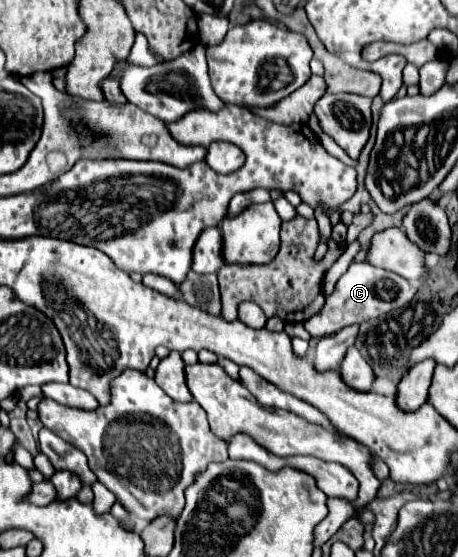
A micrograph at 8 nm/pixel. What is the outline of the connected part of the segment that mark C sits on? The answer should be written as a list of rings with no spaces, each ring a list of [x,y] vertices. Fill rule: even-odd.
[[[351,262],[349,270],[337,280],[335,290],[331,292],[331,296],[325,298],[321,314],[313,314],[305,322],[305,330],[311,336],[317,336],[317,338],[335,334],[345,326],[361,324],[365,320],[377,318],[381,314],[401,310],[403,306],[407,306],[413,300],[415,292],[417,292],[417,288],[411,282],[407,282],[405,278],[401,278],[399,274],[387,272],[383,268],[375,268],[367,262]]]

